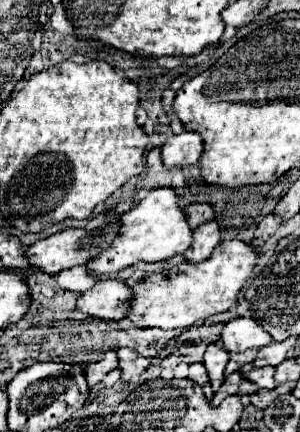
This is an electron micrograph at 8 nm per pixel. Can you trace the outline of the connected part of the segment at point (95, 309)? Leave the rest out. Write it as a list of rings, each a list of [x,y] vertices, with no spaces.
[[[100,279],[94,287],[82,293],[76,301],[76,309],[104,321],[120,321],[128,307],[128,287],[116,279]]]

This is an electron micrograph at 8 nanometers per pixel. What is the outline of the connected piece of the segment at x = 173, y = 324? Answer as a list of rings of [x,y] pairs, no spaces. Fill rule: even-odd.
[[[222,241],[208,259],[196,265],[180,263],[176,267],[162,269],[156,273],[134,271],[126,279],[126,285],[132,289],[130,309],[126,317],[140,329],[184,329],[196,323],[198,319],[228,311],[236,303],[240,289],[252,275],[258,257],[260,255],[242,241]]]

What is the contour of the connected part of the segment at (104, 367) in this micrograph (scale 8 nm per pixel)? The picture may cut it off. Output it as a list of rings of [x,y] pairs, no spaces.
[[[108,351],[104,353],[104,359],[98,361],[98,363],[88,363],[86,369],[84,369],[84,375],[86,375],[86,383],[90,387],[94,387],[96,383],[100,383],[112,369],[118,367],[118,361],[116,361],[116,351]]]

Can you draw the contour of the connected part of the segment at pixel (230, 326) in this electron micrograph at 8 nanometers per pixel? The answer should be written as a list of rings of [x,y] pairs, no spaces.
[[[250,317],[230,319],[222,329],[222,345],[226,351],[248,351],[268,345],[272,337]]]

